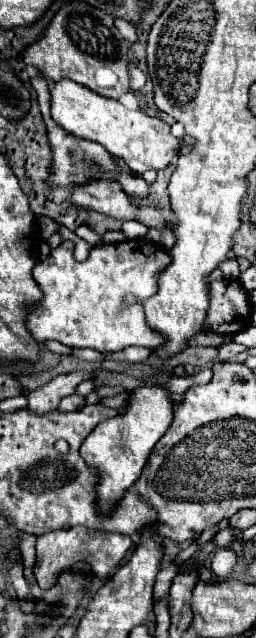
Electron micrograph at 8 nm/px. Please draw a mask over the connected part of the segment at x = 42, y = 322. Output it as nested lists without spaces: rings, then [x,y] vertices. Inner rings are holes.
[[[148,239],[124,241],[118,245],[96,245],[84,263],[78,263],[74,259],[72,251],[74,251],[74,243],[62,241],[62,245],[52,249],[52,253],[44,261],[36,263],[32,275],[34,275],[34,281],[42,289],[42,299],[36,301],[36,305],[28,305],[26,327],[28,327],[30,335],[36,341],[56,339],[62,345],[68,345],[72,349],[74,347],[90,347],[100,353],[122,351],[130,345],[142,345],[148,349],[160,345],[162,337],[156,335],[152,329],[148,329],[148,325],[144,321],[142,301],[156,293],[156,275],[170,263],[170,255],[164,249],[160,249],[160,245],[156,245]],[[128,293],[136,295],[136,303],[126,305]]]

